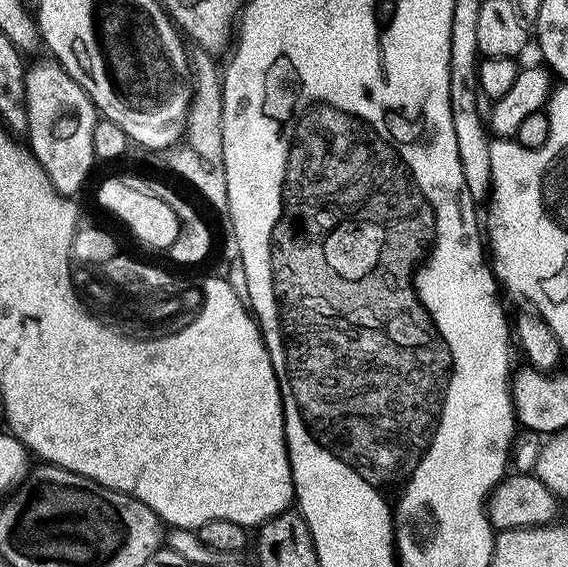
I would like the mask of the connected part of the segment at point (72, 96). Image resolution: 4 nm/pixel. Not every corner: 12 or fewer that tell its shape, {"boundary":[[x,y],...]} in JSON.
{"boundary":[[51,57],[25,70],[27,146],[76,197],[97,109]]}

